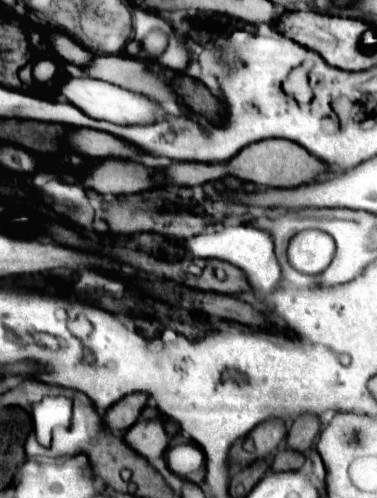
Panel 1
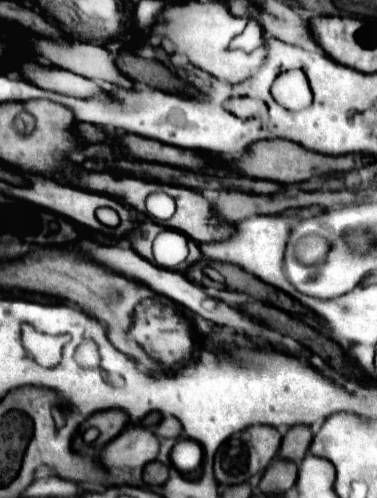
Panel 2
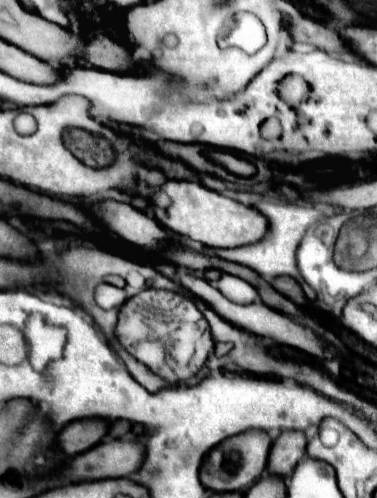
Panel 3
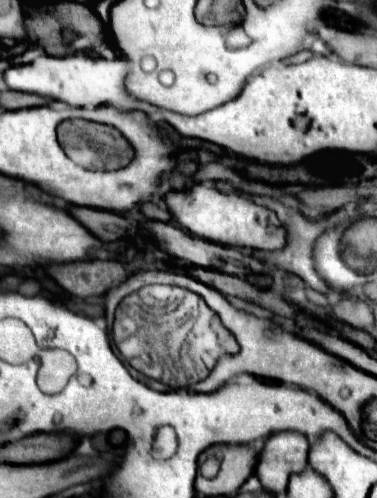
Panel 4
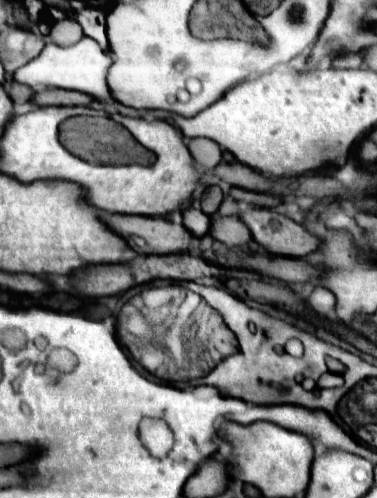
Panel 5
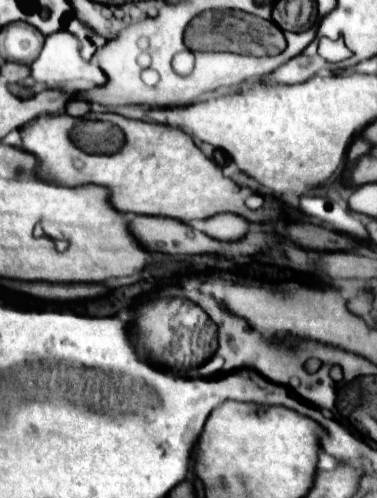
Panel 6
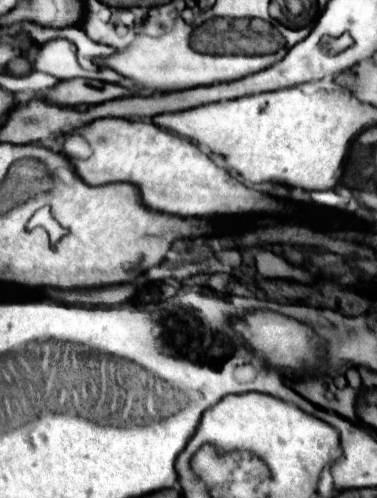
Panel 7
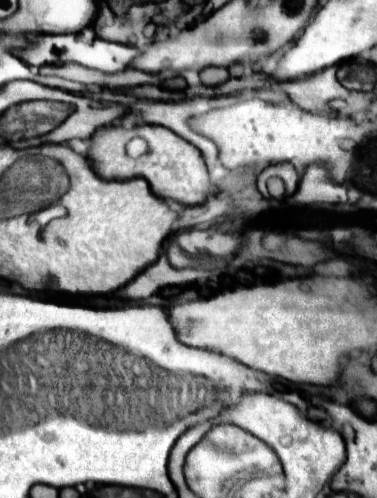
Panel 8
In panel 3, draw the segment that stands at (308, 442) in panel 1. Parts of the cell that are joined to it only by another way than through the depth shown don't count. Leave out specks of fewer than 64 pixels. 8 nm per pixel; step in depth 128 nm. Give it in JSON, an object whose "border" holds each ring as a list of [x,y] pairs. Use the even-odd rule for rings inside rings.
{"border":[[[282,432],[272,444],[272,452],[268,458],[268,470],[272,474],[290,476],[296,464],[304,458],[304,454],[306,454],[306,434],[304,432]]]}

